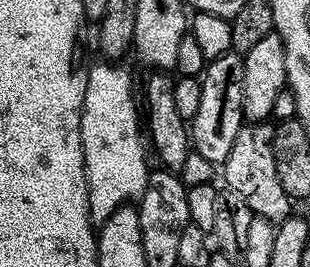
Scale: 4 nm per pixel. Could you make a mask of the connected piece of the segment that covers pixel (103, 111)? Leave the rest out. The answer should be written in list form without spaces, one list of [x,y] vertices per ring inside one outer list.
[[[116,63],[91,66],[84,106],[80,116],[80,134],[84,152],[84,170],[88,184],[88,214],[99,227],[123,205],[135,202],[148,186],[150,165],[144,162],[146,141],[142,136],[142,117],[136,114],[138,101],[132,98],[132,81]]]

